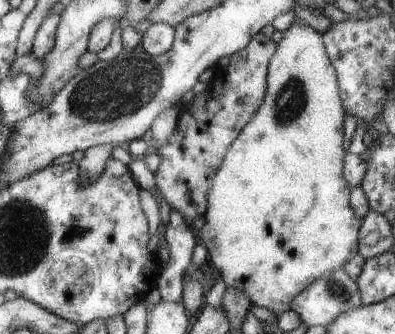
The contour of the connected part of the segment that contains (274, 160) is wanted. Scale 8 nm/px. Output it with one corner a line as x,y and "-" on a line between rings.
293,19
290,26
282,32
281,39
276,43
276,50
268,60
267,92
263,103
253,114
252,119
242,128
239,135
232,140
227,156
220,164
214,179
211,181
211,190
207,194
207,210
203,214
204,224
201,226
199,236
208,250
208,259
218,270
219,276
227,287
235,287
243,292
250,300
251,305
267,308
275,315
290,310
293,296
300,293
308,284
311,284
324,272
342,267
344,262
358,252
360,222
353,208
351,208
351,190
344,176
341,176
341,162
344,162
343,146
341,146
341,132
343,132
344,107
340,101
339,85
336,83
335,68
329,60
327,50
324,48
323,36
313,27

